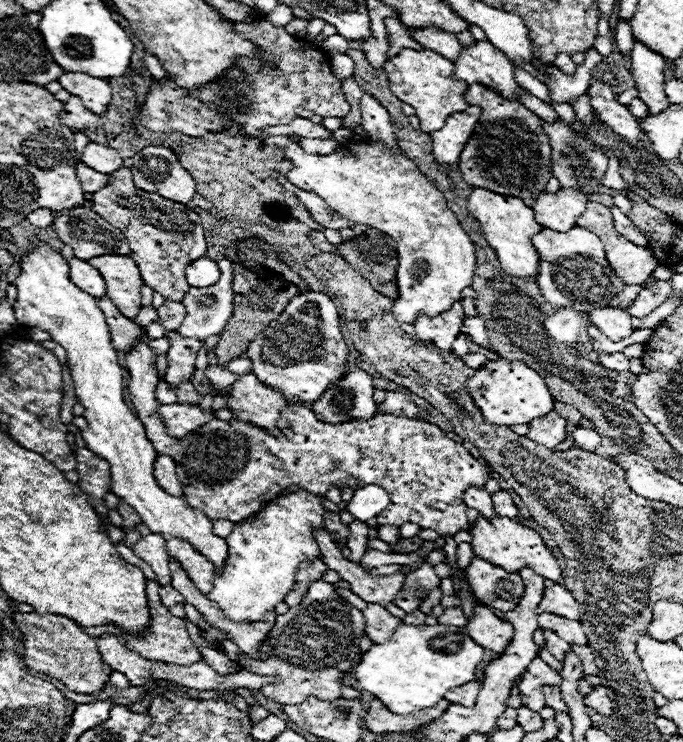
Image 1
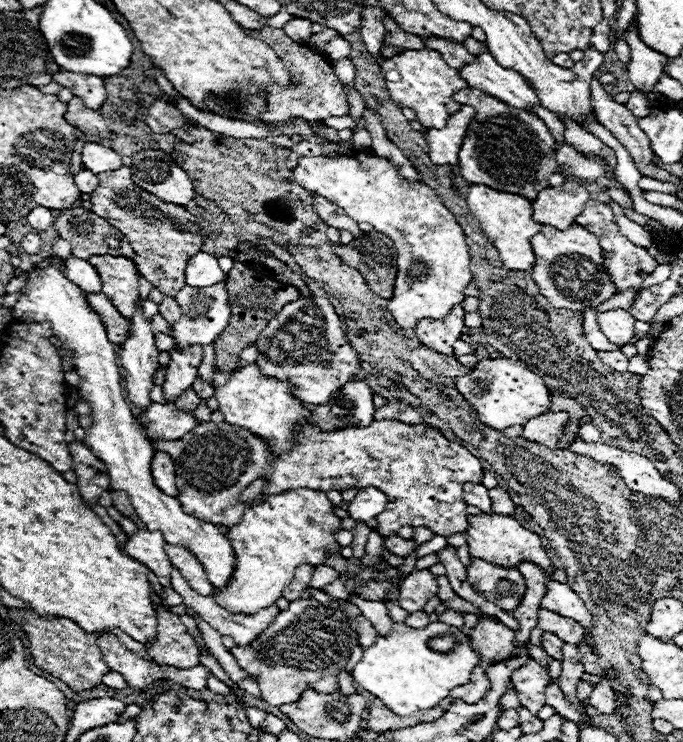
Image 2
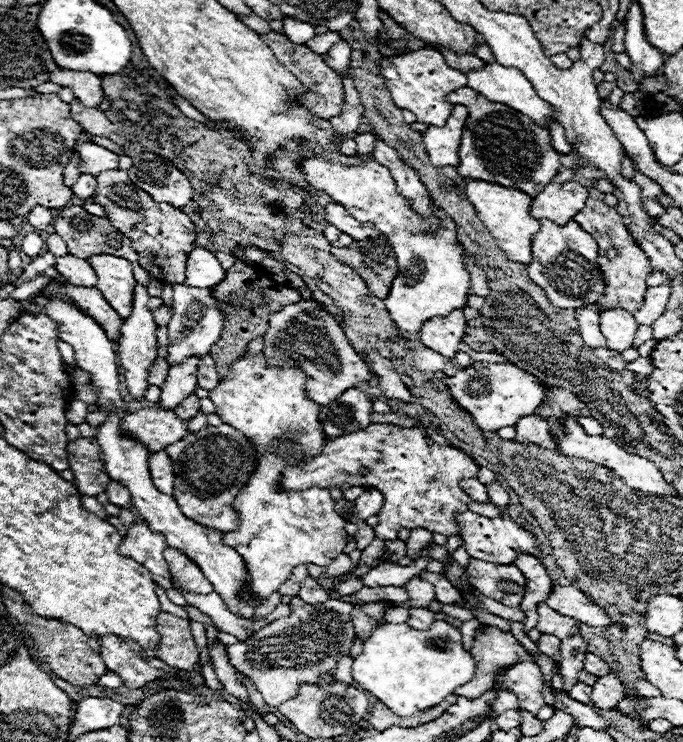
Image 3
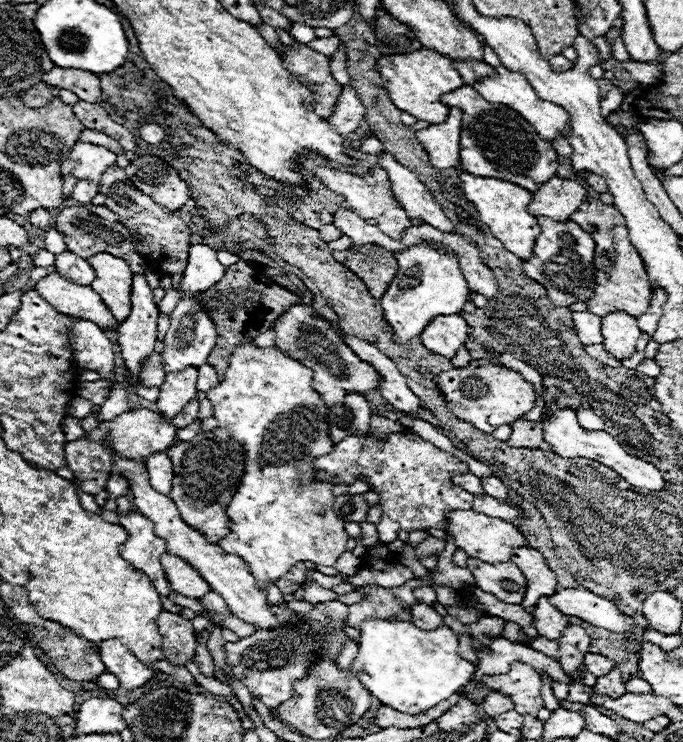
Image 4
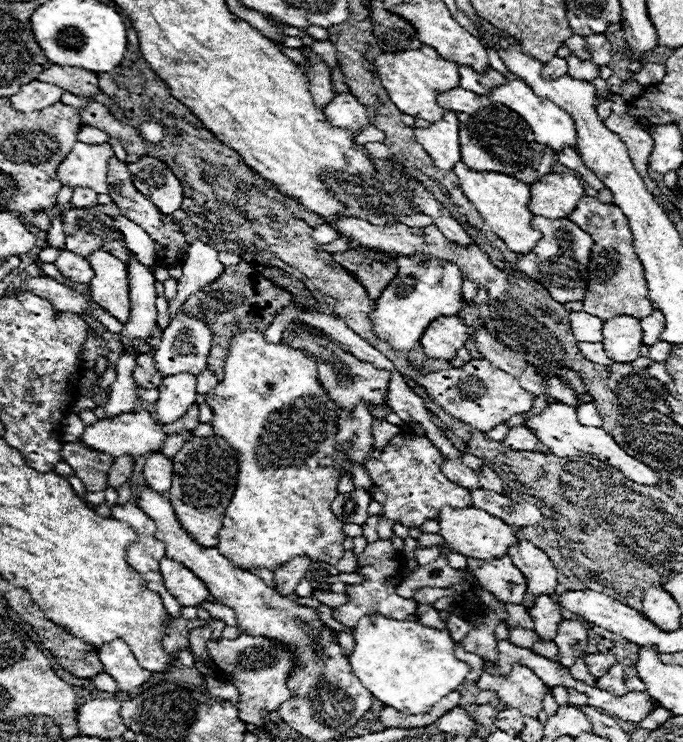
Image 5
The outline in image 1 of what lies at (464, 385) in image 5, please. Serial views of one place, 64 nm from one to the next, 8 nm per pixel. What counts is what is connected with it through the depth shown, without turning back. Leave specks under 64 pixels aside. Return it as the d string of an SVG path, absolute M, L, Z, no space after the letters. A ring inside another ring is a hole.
M506 358L500 360L488 360L484 366L474 370L474 376L466 380L464 384L466 392L470 392L474 404L478 404L482 416L490 420L490 424L500 426L516 426L516 424L528 424L534 418L544 416L546 412L552 412L554 398L544 384L542 376L528 368L524 362L510 362Z

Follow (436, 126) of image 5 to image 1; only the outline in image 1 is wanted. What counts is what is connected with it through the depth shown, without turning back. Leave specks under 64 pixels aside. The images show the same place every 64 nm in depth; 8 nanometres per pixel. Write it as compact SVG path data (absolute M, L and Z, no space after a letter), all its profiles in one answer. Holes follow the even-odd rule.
M468 106L464 112L448 116L444 128L432 132L432 154L440 164L456 164L460 152L470 138L476 122L480 118L478 106Z

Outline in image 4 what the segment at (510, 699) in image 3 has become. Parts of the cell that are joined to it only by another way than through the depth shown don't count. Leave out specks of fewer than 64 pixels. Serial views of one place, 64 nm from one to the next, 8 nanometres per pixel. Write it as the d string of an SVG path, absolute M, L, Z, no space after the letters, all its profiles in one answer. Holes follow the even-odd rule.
M490 690L490 692L480 700L480 706L484 708L484 712L486 712L490 718L494 718L494 716L498 716L498 714L514 708L514 704L512 704L506 696L502 696L502 694L494 692L494 690Z

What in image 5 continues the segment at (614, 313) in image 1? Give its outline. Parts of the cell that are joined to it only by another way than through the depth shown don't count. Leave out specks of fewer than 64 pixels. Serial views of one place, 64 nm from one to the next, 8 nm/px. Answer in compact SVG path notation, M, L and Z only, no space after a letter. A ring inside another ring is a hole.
M616 316L604 322L602 328L604 334L604 350L606 356L610 356L614 362L632 362L640 356L642 346L642 328L640 322L632 316Z

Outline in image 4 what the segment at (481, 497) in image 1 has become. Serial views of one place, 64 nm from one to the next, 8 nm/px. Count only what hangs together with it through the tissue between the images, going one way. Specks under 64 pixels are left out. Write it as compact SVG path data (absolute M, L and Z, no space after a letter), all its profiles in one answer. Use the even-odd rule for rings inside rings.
M472 472L454 476L454 484L458 484L460 488L464 488L464 490L466 490L466 492L470 492L470 494L484 494L484 488L482 488L480 478L478 478L478 476L474 476Z

